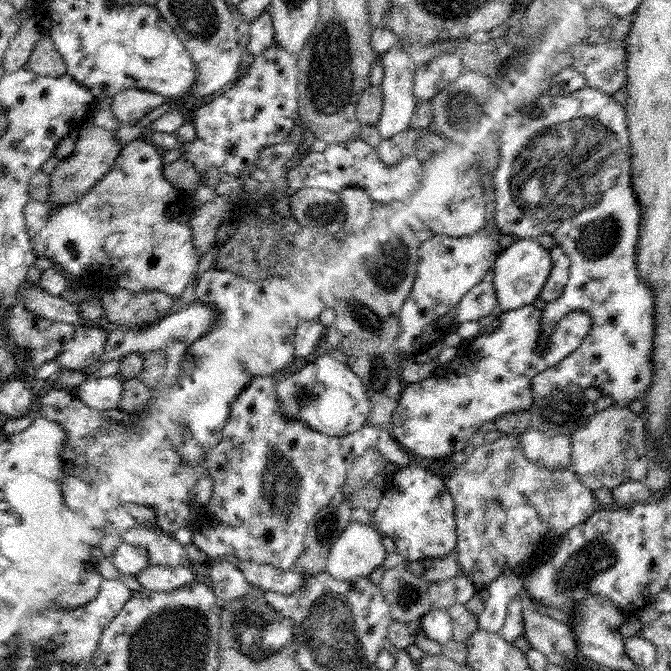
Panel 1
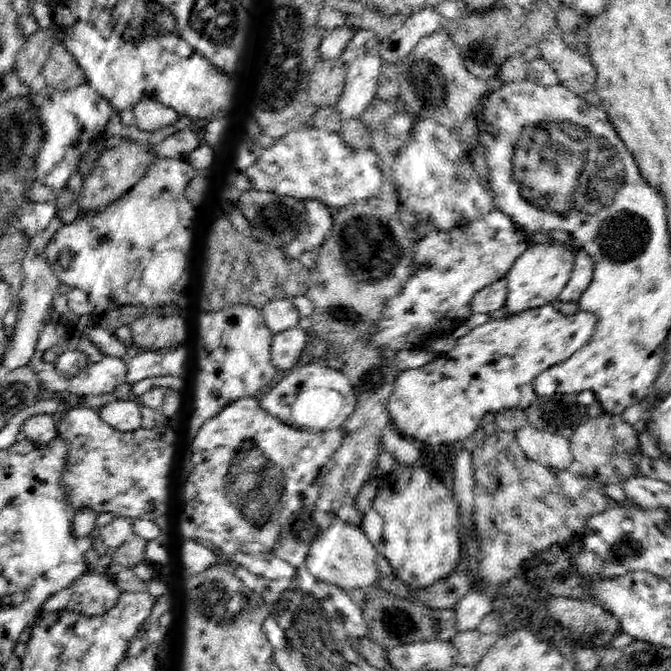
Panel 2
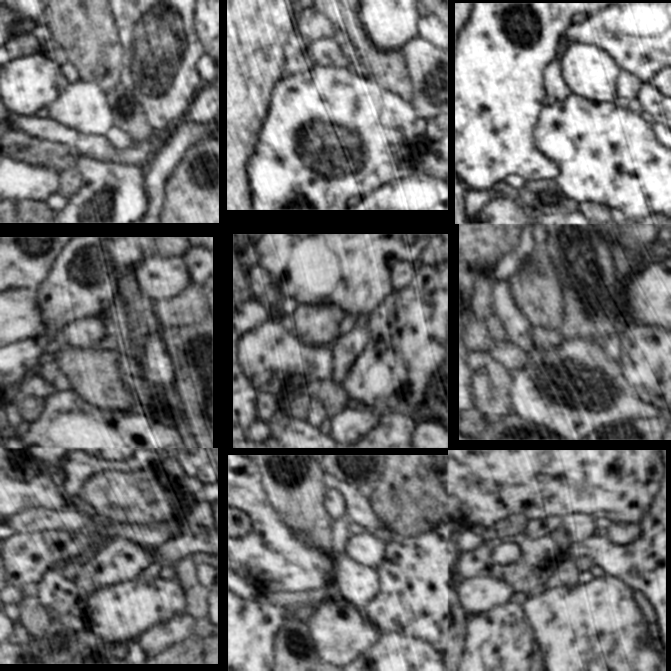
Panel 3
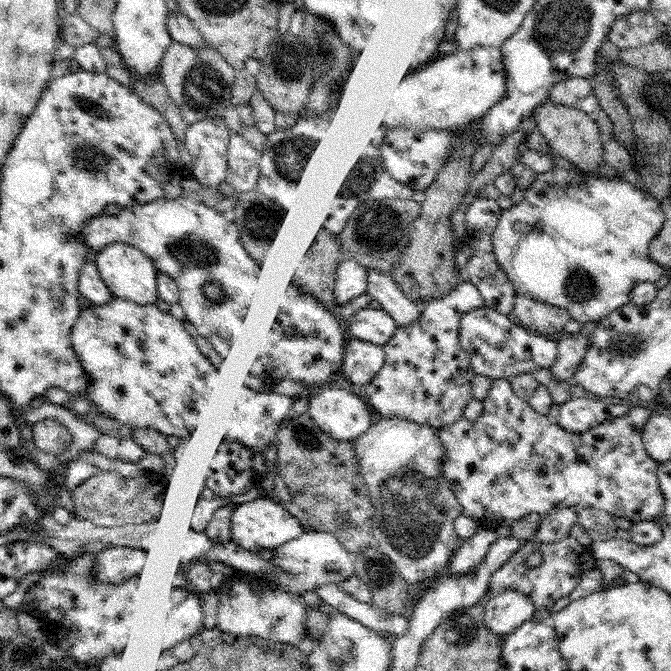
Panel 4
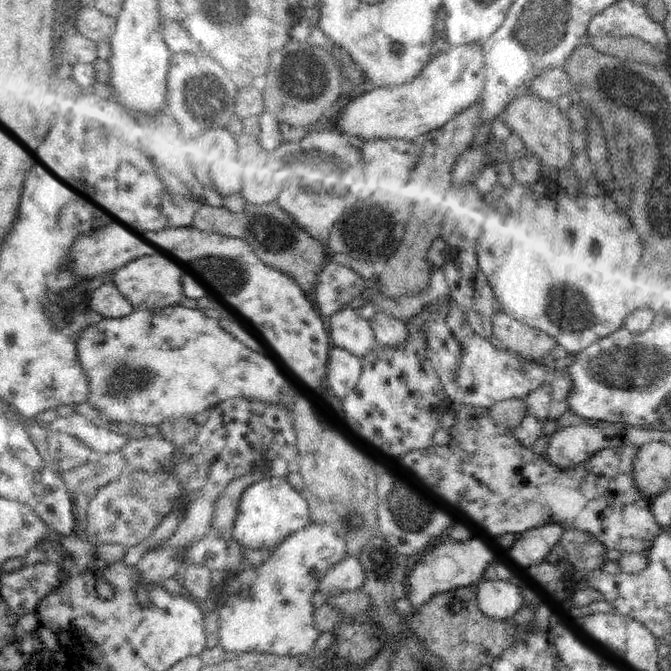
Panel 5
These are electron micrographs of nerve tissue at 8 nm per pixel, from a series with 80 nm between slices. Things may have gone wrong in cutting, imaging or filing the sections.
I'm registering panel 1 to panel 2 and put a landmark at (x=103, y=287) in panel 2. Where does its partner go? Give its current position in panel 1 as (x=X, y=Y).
(x=75, y=264)

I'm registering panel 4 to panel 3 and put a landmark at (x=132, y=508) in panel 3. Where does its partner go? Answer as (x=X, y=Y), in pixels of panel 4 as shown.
(x=124, y=512)

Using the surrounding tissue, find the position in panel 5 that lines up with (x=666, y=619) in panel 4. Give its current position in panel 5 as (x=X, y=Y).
(x=631, y=650)

